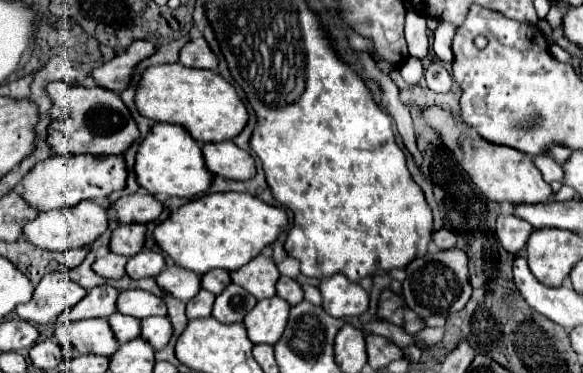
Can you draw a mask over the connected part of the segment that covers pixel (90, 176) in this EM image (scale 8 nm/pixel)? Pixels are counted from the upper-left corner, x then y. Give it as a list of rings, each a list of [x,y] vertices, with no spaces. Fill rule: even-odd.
[[[57,155],[41,161],[17,187],[23,197],[39,211],[51,211],[59,207],[73,207],[83,199],[109,197],[113,191],[121,191],[127,181],[127,165],[123,155],[117,157],[93,157],[93,155]]]

